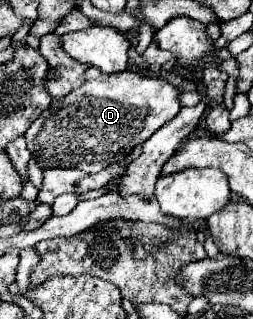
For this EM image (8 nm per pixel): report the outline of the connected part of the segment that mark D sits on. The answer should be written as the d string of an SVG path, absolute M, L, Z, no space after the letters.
M89 68L85 86L73 90L61 100L51 100L51 108L43 112L29 126L29 130L25 132L27 148L41 168L43 166L47 168L77 166L79 170L85 170L85 172L99 172L107 168L111 162L117 162L119 158L131 154L133 146L143 144L153 132L157 132L163 124L173 120L179 108L181 108L179 92L165 78L143 76L129 70L117 72L117 74L101 74L97 68Z

